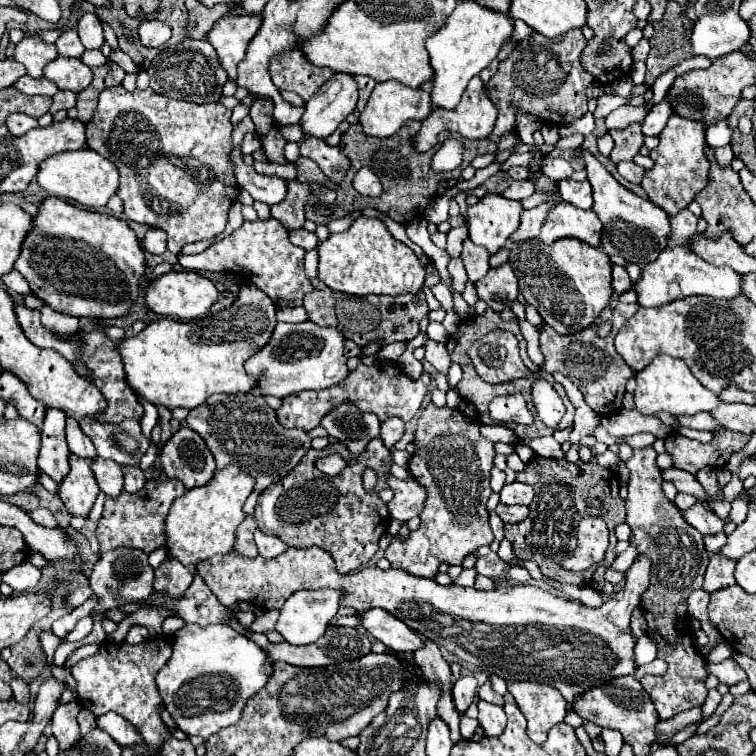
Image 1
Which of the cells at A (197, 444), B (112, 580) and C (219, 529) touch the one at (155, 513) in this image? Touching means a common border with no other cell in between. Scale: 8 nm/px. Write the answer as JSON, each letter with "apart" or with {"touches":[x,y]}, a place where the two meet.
{"A":{"touches":[179,481]},"B":{"touches":[127,547]},"C":{"touches":[168,512]}}

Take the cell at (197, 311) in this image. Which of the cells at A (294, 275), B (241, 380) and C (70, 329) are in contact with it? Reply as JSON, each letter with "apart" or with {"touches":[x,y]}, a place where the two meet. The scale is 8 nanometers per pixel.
{"A":{"touches":[192,271]},"B":{"touches":[183,320]},"C":"apart"}

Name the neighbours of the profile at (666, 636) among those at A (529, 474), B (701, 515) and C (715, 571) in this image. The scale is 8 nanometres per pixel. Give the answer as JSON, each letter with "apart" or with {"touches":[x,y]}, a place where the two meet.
{"A":{"touches":[624,510]},"B":{"touches":[691,524]},"C":{"touches":[705,570]}}

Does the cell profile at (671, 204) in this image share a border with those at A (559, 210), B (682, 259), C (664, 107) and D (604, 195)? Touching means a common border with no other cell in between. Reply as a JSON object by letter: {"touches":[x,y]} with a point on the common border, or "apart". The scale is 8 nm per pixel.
{"A":"apart","B":"apart","C":{"touches":[666,123]},"D":{"touches":[659,206]}}

